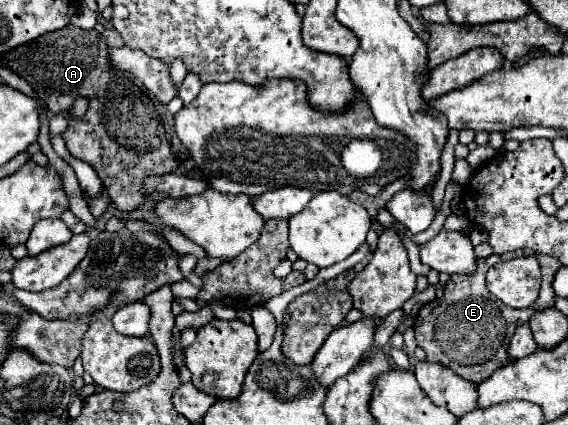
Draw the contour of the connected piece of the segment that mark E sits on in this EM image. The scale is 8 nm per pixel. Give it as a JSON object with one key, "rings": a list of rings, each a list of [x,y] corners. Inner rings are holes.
{"rings":[[[516,250],[512,254],[492,254],[484,260],[476,260],[476,272],[474,274],[452,274],[446,282],[444,298],[428,302],[420,308],[416,320],[414,320],[414,332],[416,332],[416,344],[426,350],[430,362],[440,362],[442,366],[448,366],[454,370],[454,374],[470,380],[470,382],[482,382],[504,366],[506,362],[506,336],[512,336],[516,326],[522,322],[528,322],[528,318],[534,312],[532,308],[526,310],[514,310],[506,304],[502,304],[498,298],[494,298],[486,288],[486,272],[496,262],[516,258],[516,256],[528,256],[534,254],[532,250]]]}

